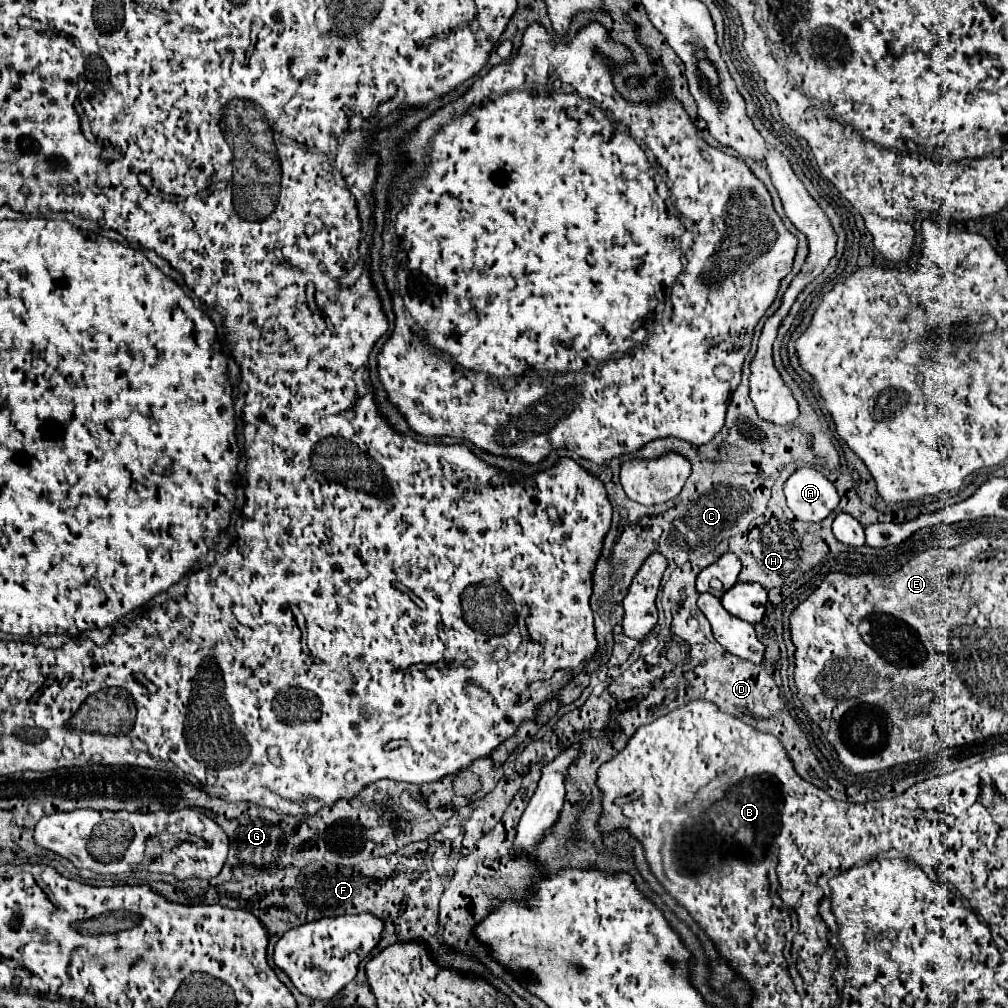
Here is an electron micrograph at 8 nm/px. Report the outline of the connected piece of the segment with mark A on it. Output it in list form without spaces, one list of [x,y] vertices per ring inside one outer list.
[[[811,466],[797,468],[785,482],[787,506],[799,520],[821,522],[839,504],[835,484]]]

